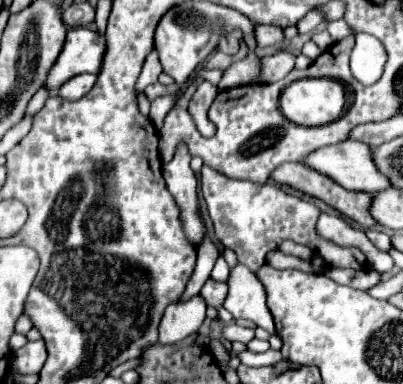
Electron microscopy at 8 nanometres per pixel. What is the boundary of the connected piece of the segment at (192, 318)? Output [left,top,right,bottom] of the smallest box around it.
[160,296,206,344]

